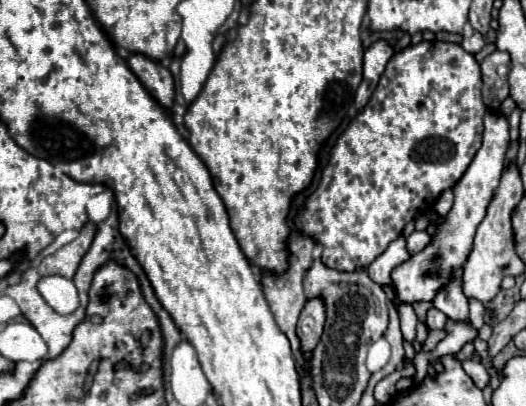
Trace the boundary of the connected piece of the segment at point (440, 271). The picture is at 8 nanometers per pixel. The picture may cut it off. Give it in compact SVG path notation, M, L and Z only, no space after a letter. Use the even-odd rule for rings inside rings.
M487 111L485 113L485 131L483 131L483 145L477 151L475 159L471 161L465 175L457 181L453 187L453 207L443 217L443 221L437 225L435 235L431 237L429 245L419 251L417 255L411 255L407 261L397 265L391 273L391 285L397 293L397 299L401 303L419 303L419 301L433 301L439 291L443 291L451 281L453 273L461 269L473 249L473 237L479 227L479 223L485 219L487 207L495 195L495 189L499 187L501 173L503 173L503 161L505 151L509 143L509 123L507 117L499 111Z

